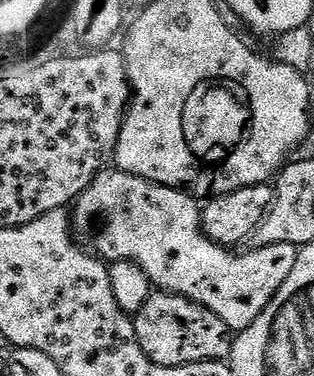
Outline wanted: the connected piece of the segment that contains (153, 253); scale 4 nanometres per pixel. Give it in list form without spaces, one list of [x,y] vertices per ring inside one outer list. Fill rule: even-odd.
[[[101,170],[86,186],[84,193],[77,196],[74,201],[70,223],[76,243],[105,262],[125,260],[138,265],[157,289],[185,296],[206,306],[206,310],[218,314],[218,318],[222,318],[222,322],[226,322],[226,326],[233,333],[238,334],[242,329],[252,325],[254,318],[258,318],[258,314],[266,310],[270,298],[278,294],[290,270],[294,270],[297,245],[262,246],[247,250],[248,252],[229,250],[215,244],[206,235],[200,221],[201,205],[188,193],[155,184],[134,174],[126,174],[119,170],[108,171]]]

